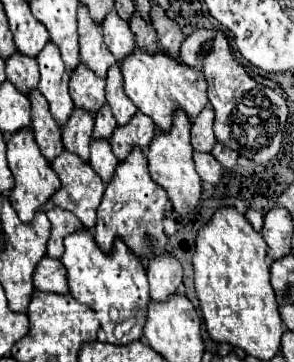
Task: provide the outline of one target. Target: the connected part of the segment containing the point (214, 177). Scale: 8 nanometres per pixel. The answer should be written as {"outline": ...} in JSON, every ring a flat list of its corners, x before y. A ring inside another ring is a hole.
{"outline":[[195,153,193,159,195,159,195,169,197,169,199,177,201,177,205,183,217,185,217,183,221,181,221,165,219,165,211,155]]}

